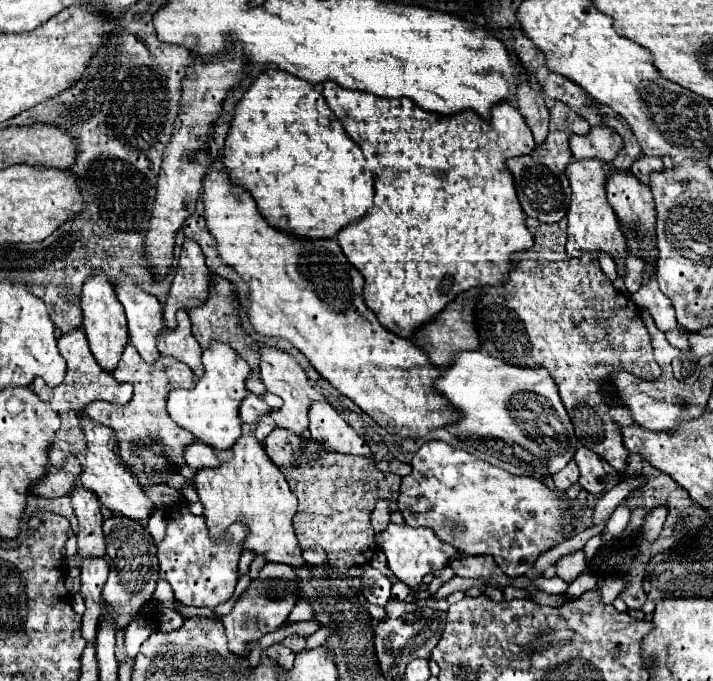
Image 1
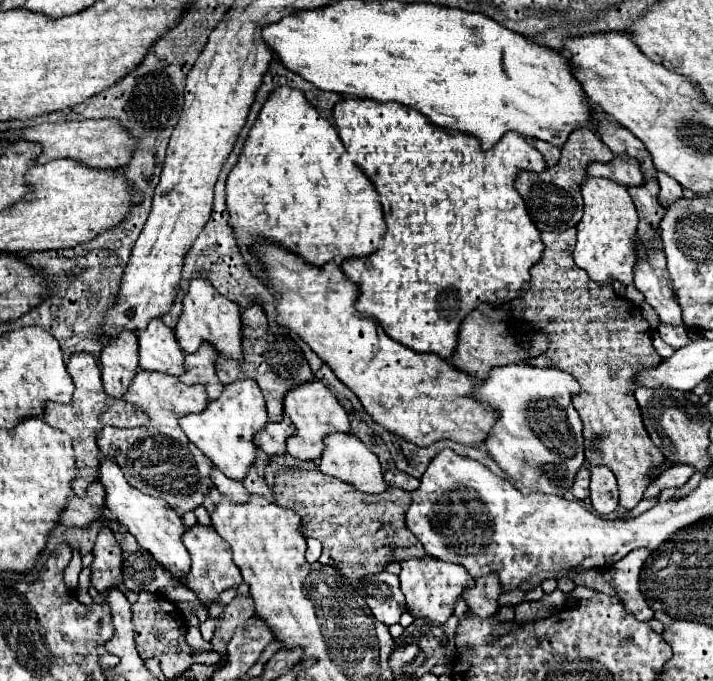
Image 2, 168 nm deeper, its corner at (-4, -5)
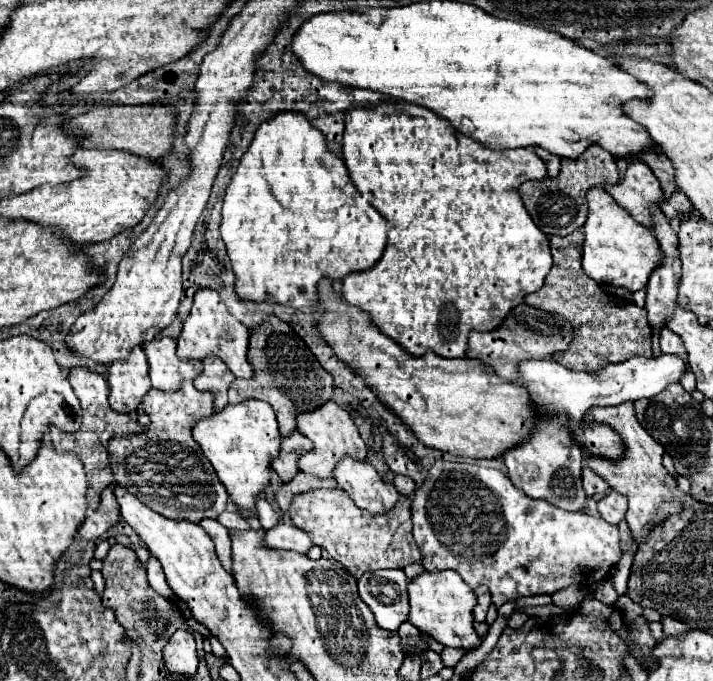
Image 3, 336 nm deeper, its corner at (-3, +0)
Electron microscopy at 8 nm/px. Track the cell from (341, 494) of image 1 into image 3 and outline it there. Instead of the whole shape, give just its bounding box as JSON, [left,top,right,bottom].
[290,489,422,579]

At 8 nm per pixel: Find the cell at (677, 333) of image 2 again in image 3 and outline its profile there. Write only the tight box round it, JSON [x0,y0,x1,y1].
[660,329,686,355]

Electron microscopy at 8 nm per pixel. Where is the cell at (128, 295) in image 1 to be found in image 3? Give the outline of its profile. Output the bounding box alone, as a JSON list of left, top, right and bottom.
[144,335,202,391]

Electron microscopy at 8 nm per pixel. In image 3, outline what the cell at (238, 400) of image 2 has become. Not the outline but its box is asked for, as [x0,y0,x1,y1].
[192,399,282,519]

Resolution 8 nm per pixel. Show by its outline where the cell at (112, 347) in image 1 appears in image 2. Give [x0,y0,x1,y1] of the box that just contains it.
[99,330,139,398]

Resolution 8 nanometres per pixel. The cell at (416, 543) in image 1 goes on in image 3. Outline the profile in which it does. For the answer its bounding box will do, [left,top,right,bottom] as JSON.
[408,571,482,651]

